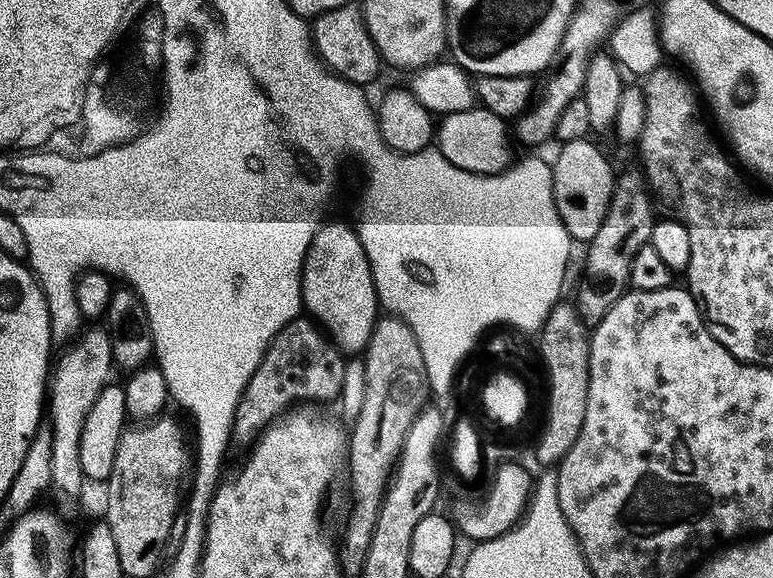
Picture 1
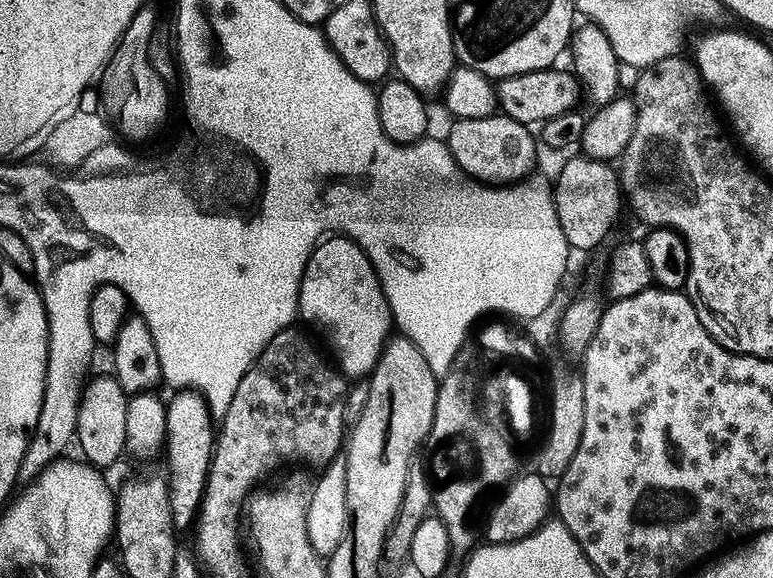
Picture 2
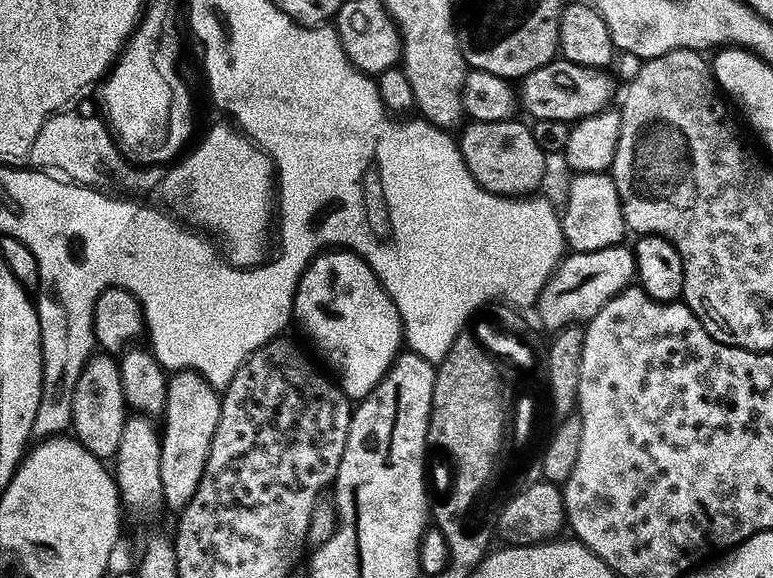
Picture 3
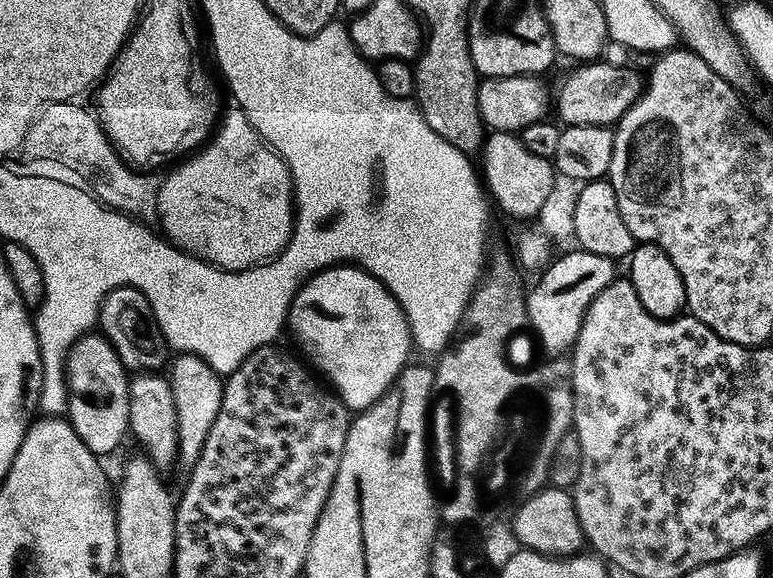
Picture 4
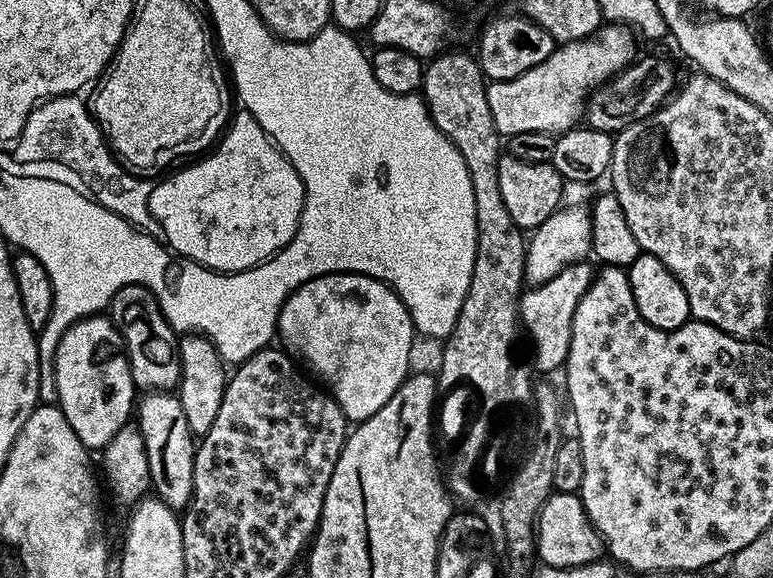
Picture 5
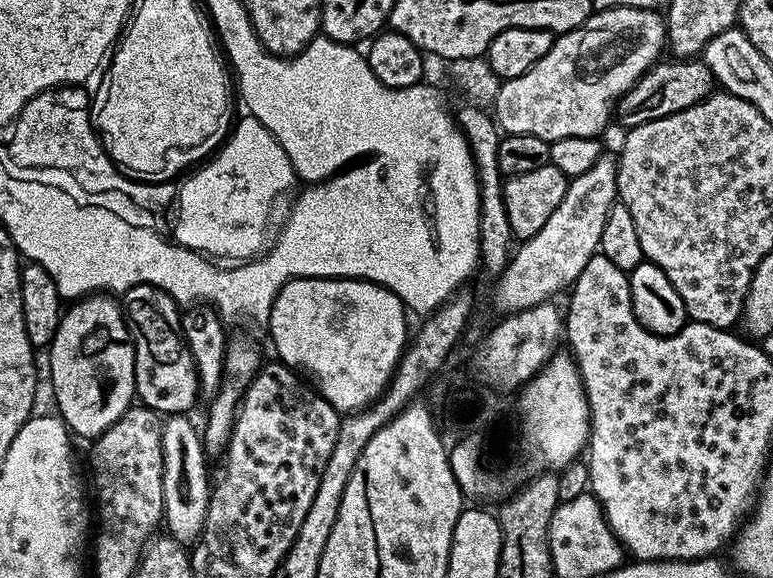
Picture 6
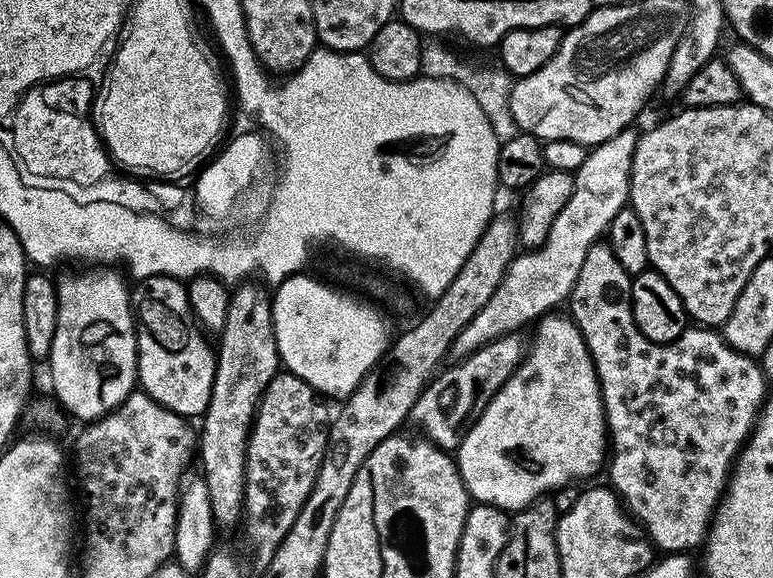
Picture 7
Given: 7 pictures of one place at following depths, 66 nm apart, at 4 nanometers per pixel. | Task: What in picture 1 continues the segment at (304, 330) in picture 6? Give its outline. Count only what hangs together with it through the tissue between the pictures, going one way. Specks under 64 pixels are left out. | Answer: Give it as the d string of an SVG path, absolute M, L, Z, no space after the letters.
M330 220L321 223L316 236L310 242L310 246L304 255L302 278L300 279L302 308L327 333L332 343L341 352L345 354L351 354L351 352L360 354L368 347L376 321L381 315L382 305L380 299L376 296L372 267L368 261L366 250L360 241L360 235L351 223L343 224L340 220Z

